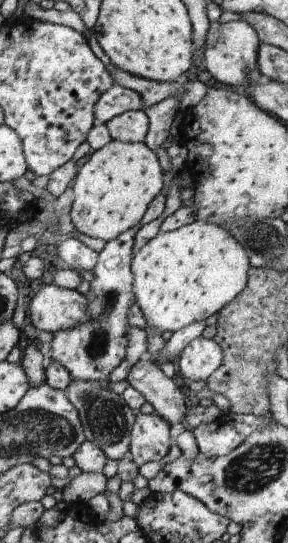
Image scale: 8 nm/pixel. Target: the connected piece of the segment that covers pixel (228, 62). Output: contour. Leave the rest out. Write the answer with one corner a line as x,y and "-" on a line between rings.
243,19
226,23
215,22
206,34
203,63
211,76
226,86
246,86
250,82
250,72
257,67
258,33

